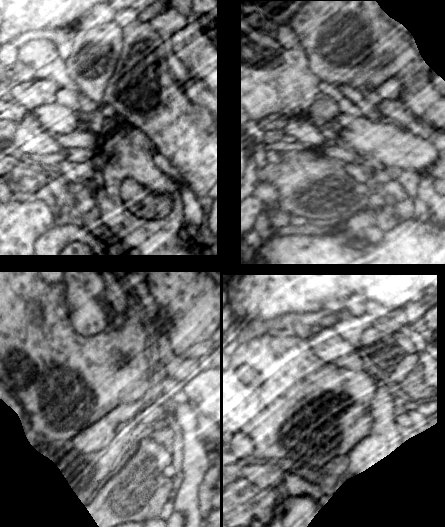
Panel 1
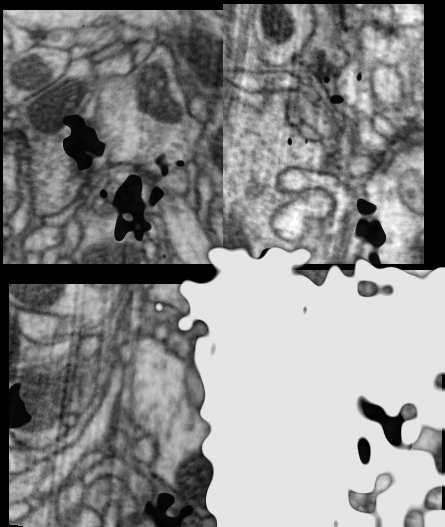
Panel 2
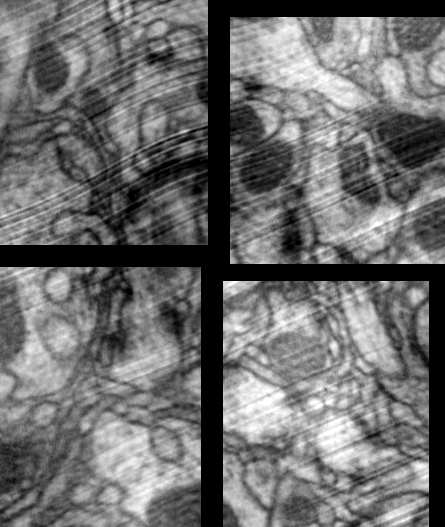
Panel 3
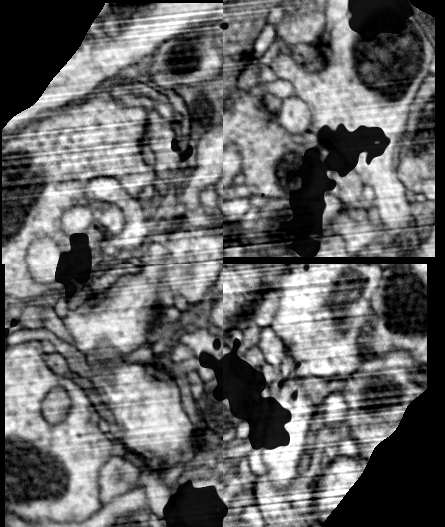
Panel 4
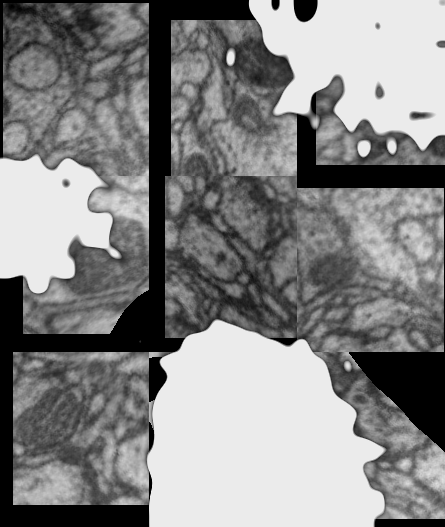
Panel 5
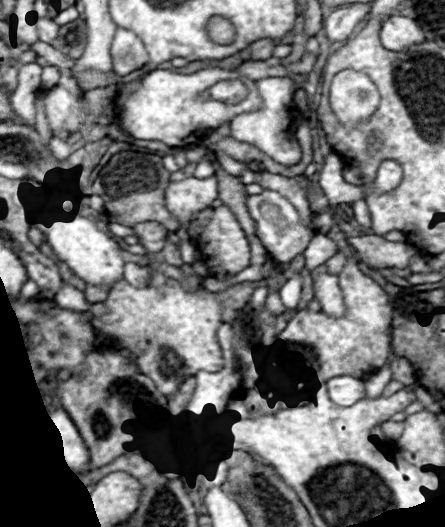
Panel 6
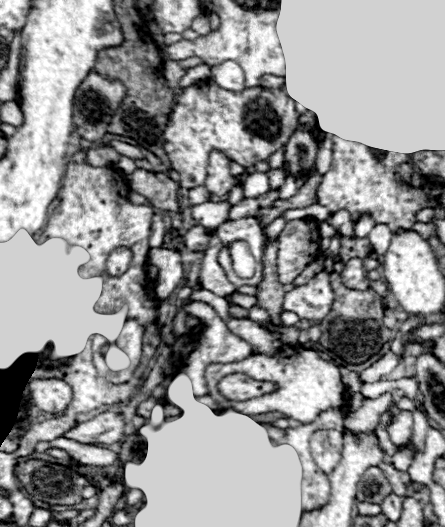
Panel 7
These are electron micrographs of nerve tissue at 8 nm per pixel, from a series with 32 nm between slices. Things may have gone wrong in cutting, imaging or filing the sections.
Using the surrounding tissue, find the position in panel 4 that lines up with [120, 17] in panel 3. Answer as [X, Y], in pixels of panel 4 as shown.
[262, 53]

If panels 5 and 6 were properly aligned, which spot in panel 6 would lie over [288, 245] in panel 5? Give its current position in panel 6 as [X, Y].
[190, 204]

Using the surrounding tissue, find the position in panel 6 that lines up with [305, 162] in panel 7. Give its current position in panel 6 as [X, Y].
[247, 331]

